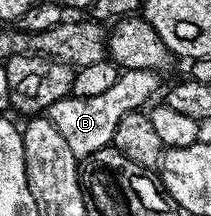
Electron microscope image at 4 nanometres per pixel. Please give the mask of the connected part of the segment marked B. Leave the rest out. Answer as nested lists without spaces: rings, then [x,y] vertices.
[[[123,70],[116,85],[112,85],[112,89],[87,99],[67,97],[56,101],[50,107],[48,118],[56,125],[56,129],[60,129],[64,141],[68,141],[68,149],[72,149],[74,155],[79,157],[91,155],[102,147],[113,144],[116,125],[120,125],[120,117],[124,117],[129,111],[145,108],[151,102],[149,99],[153,97],[154,90],[158,87],[158,78],[159,76],[153,71]]]

